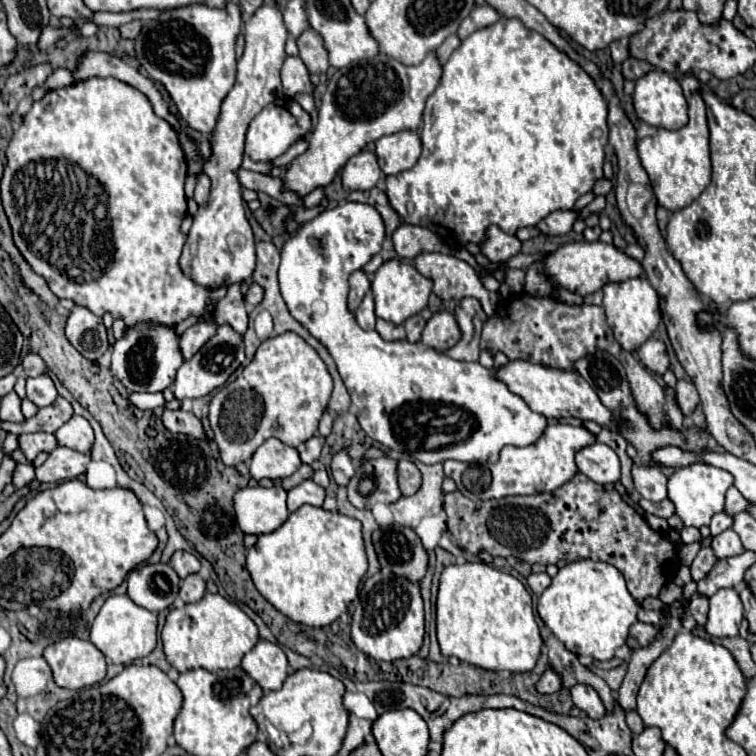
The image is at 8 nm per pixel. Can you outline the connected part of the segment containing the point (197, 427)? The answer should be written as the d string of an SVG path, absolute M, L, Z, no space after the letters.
M166 409L162 415L162 421L170 433L184 433L184 435L190 435L194 439L206 439L204 427L194 413L186 413L182 409L178 409L178 411Z

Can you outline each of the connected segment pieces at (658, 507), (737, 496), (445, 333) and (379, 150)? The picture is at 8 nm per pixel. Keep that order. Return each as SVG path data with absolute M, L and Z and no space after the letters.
M640 499L640 505L644 507L646 513L652 513L652 515L658 515L658 517L672 517L674 515L674 503L670 503L670 499L664 499L660 503L650 503L646 499Z
M732 485L732 487L728 489L728 493L726 493L724 513L730 515L730 517L734 517L734 515L738 515L738 513L742 513L742 511L746 509L746 503L748 503L748 501L742 497L742 493Z
M448 311L434 313L422 331L422 343L438 351L452 347L458 339L460 339L460 327L454 315Z
M400 131L384 135L376 141L376 159L382 175L396 175L400 171L412 169L422 151L420 137L416 131Z

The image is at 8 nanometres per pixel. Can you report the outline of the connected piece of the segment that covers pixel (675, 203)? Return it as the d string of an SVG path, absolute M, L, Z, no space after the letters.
M696 93L688 101L690 121L678 131L658 129L654 137L644 137L638 141L638 157L644 171L650 177L652 191L666 211L674 213L690 205L710 183L712 165L708 149L708 125L706 125L706 107L702 97Z

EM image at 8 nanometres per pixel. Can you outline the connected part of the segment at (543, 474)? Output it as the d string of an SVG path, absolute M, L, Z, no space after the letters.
M552 423L552 425L546 427L546 433L532 445L526 445L526 447L506 445L500 453L500 461L490 465L492 485L484 493L480 493L480 497L466 491L464 485L462 485L460 477L466 469L466 463L446 461L444 463L444 473L448 477L452 477L454 483L458 485L458 489L470 499L494 499L494 497L500 499L500 497L508 497L508 495L536 495L536 493L544 493L544 491L554 491L560 485L564 485L566 481L570 481L578 471L578 467L574 463L576 451L580 451L582 447L588 447L592 443L596 443L596 435L590 433L586 427Z

